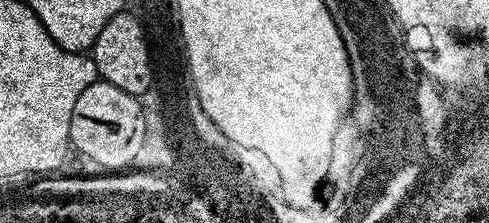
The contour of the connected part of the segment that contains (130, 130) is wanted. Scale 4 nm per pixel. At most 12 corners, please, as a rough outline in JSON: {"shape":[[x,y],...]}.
{"shape":[[101,79],[72,107],[71,146],[102,171],[133,166],[135,94]]}

